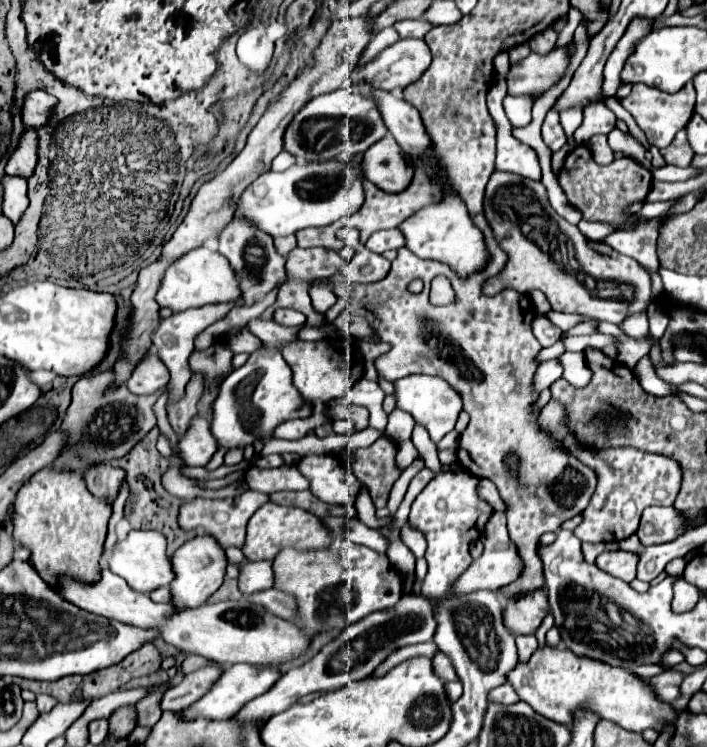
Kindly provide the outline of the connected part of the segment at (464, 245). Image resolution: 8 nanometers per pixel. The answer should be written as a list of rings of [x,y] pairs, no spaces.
[[[450,188],[448,192],[442,192],[442,198],[438,202],[424,206],[422,210],[406,218],[398,228],[406,238],[406,246],[418,258],[448,264],[458,278],[468,278],[476,272],[482,272],[490,260],[484,234],[480,232],[478,226],[474,226],[462,198],[456,192],[450,192]]]

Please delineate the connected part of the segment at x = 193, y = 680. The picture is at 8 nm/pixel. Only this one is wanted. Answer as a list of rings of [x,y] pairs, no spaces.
[[[202,666],[196,672],[182,678],[180,684],[170,688],[162,698],[162,710],[186,710],[198,702],[222,676],[224,666]]]

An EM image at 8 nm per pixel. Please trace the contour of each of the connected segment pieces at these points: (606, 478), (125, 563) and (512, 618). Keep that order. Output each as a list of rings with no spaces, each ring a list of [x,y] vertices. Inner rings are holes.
[[[550,400],[540,412],[542,428],[546,428],[552,436],[558,436],[566,444],[566,448],[574,452],[574,456],[578,456],[598,474],[598,488],[586,512],[582,514],[584,522],[574,530],[574,534],[582,542],[624,540],[638,530],[638,522],[646,506],[672,506],[674,498],[678,496],[680,478],[682,478],[678,462],[658,454],[646,454],[632,446],[592,450],[570,432],[570,428],[564,424],[564,418],[566,418],[566,410],[558,400]]]
[[[130,530],[130,534],[124,540],[116,542],[116,546],[114,546],[112,572],[122,576],[130,584],[130,588],[134,588],[136,592],[142,592],[142,594],[148,594],[162,586],[170,586],[170,582],[174,580],[174,570],[166,556],[164,534],[160,534],[156,530]]]
[[[544,588],[532,592],[520,592],[512,596],[504,606],[504,624],[514,634],[534,634],[542,620],[548,616],[548,594]]]

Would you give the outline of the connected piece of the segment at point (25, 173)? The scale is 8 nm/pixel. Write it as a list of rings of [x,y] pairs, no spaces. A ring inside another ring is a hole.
[[[26,130],[22,136],[22,142],[20,142],[20,148],[8,160],[6,174],[28,180],[34,174],[36,162],[38,162],[38,140],[36,140],[34,132]]]

